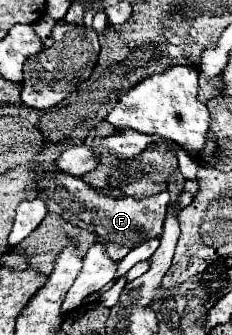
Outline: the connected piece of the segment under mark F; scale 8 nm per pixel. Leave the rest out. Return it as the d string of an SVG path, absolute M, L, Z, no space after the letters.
M40 173L36 177L36 185L42 187L40 193L48 197L50 213L58 213L68 223L100 237L108 245L106 251L114 261L122 261L134 247L162 235L168 201L170 201L168 191L152 195L148 199L112 199L108 195L98 193L96 189L92 189L92 185L68 173Z

